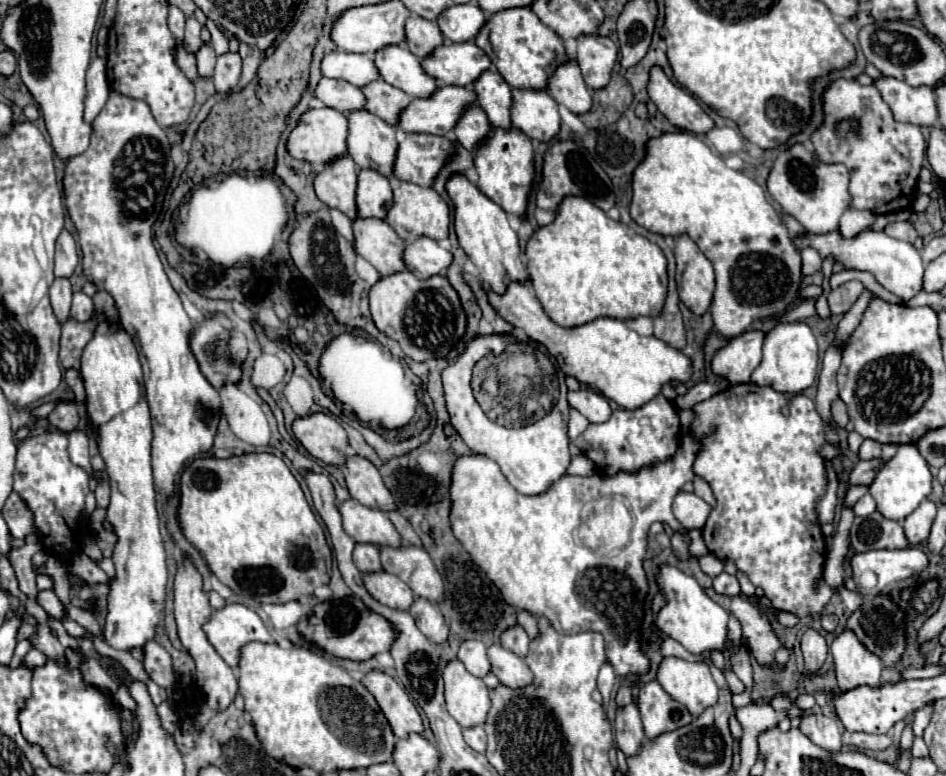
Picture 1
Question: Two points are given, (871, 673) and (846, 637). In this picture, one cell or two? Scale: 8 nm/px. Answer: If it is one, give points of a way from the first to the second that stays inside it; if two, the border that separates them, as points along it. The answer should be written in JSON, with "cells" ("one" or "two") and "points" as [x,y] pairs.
{"cells":"one","points":[[866,668]]}

